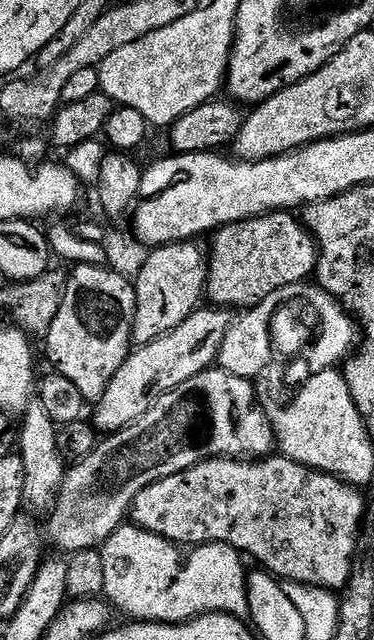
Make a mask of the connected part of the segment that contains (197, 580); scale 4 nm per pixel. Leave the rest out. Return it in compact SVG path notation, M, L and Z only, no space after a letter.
M126 522L107 538L99 549L103 558L104 599L118 613L121 612L133 622L150 624L183 624L194 620L196 616L206 616L212 612L222 612L228 616L245 618L249 615L247 606L246 561L242 553L226 544L198 544L186 550L169 540L159 538L147 530Z

